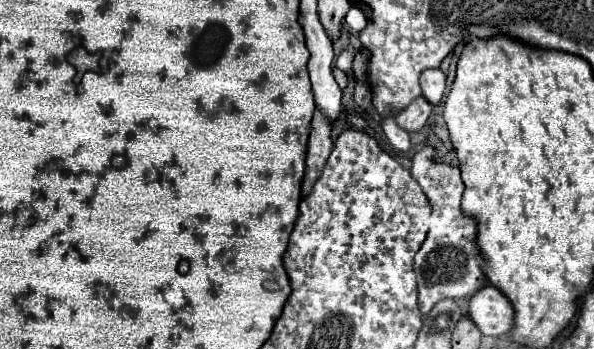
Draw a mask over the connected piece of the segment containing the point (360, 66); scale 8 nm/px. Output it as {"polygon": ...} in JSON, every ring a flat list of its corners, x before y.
{"polygon":[[365,50,357,52,357,56,355,56,355,78,357,78,357,80,361,80,361,82,365,82,365,80,367,80,367,78,365,78,367,60,369,60,369,54,367,54]]}

